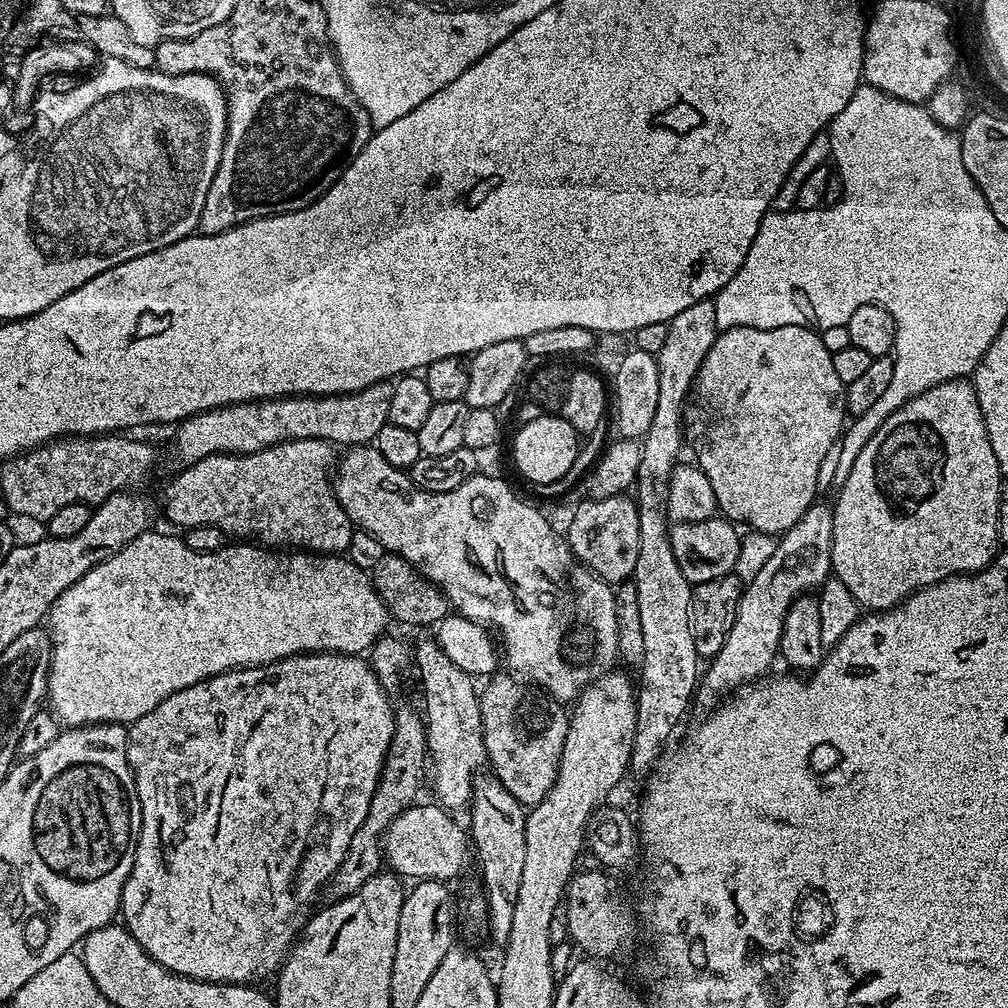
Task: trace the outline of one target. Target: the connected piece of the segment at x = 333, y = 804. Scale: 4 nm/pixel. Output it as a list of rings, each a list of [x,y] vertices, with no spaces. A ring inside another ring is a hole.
[[[304,652],[301,656],[287,656],[281,660],[275,660],[272,664],[260,664],[257,668],[238,668],[234,672],[223,672],[208,680],[198,682],[186,690],[178,690],[178,694],[170,694],[170,698],[158,702],[158,706],[154,706],[154,710],[150,710],[150,714],[138,718],[128,728],[128,765],[132,768],[136,792],[142,792],[140,806],[146,806],[144,814],[154,812],[154,798],[150,798],[150,794],[154,794],[154,792],[148,792],[148,788],[156,788],[156,782],[164,782],[164,780],[184,780],[184,976],[190,977],[191,980],[206,980],[210,984],[251,985],[253,982],[260,982],[256,980],[266,979],[268,975],[271,977],[281,967],[286,956],[286,944],[284,948],[283,938],[272,935],[299,908],[306,907],[315,898],[316,891],[319,888],[321,891],[332,879],[342,858],[346,858],[346,850],[350,846],[350,838],[354,838],[354,830],[358,830],[358,826],[362,826],[362,822],[366,818],[366,810],[370,810],[370,798],[374,798],[374,790],[380,784],[380,774],[383,772],[384,762],[388,758],[388,747],[396,725],[394,707],[392,708],[387,695],[389,696],[389,693],[381,684],[380,679],[376,677],[376,671],[372,669],[371,663],[363,655],[347,652]]]

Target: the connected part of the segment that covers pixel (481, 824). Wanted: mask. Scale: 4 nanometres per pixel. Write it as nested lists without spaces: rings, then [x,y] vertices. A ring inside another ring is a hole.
[[[479,775],[473,780],[470,801],[470,824],[468,832],[476,853],[480,856],[484,876],[484,897],[488,902],[489,935],[497,947],[504,947],[509,940],[510,927],[514,918],[518,891],[522,884],[523,867],[526,864],[525,822],[523,805],[509,794],[500,780],[493,775]]]

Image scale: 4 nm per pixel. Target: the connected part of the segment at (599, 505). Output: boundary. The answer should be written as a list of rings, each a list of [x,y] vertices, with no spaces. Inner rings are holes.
[[[631,495],[585,499],[585,504],[576,508],[568,524],[566,539],[573,557],[585,568],[605,580],[609,586],[627,581],[633,575],[639,552],[639,510]]]

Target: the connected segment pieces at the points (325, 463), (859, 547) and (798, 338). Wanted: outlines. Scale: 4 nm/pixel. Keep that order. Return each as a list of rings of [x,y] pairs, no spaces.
[[[283,440],[280,444],[272,444],[261,452],[247,452],[244,456],[235,454],[221,454],[218,456],[207,456],[196,464],[189,464],[176,476],[176,481],[168,488],[168,516],[177,524],[181,530],[189,530],[196,527],[220,528],[225,534],[232,538],[243,538],[248,542],[255,542],[260,546],[267,546],[272,550],[303,550],[309,554],[344,554],[350,546],[350,538],[354,531],[352,519],[342,510],[342,506],[336,497],[334,487],[334,456],[332,460],[333,445],[326,440]]]
[[[949,379],[938,386],[916,395],[878,426],[878,430],[862,446],[862,454],[854,458],[854,466],[850,466],[850,474],[844,484],[839,485],[832,517],[834,518],[834,538],[832,539],[832,572],[841,580],[847,590],[853,594],[859,607],[873,612],[882,612],[886,608],[895,608],[903,600],[913,596],[919,588],[929,588],[939,580],[947,580],[949,576],[967,576],[981,572],[996,559],[1000,531],[998,530],[998,498],[1002,477],[998,458],[994,458],[994,446],[990,446],[990,434],[986,432],[982,410],[978,406],[976,385],[971,379]]]
[[[778,326],[777,328],[738,328],[728,329],[717,335],[714,346],[706,354],[700,364],[700,372],[696,376],[694,395],[690,400],[690,432],[696,435],[695,463],[710,478],[710,486],[714,486],[716,507],[727,519],[737,525],[749,524],[753,532],[783,534],[788,532],[806,510],[817,499],[816,483],[820,480],[820,471],[824,468],[824,459],[828,451],[837,447],[842,433],[834,424],[818,424],[818,410],[804,410],[804,384],[802,384],[802,368],[804,368],[804,344],[806,344],[806,328],[802,326]]]

